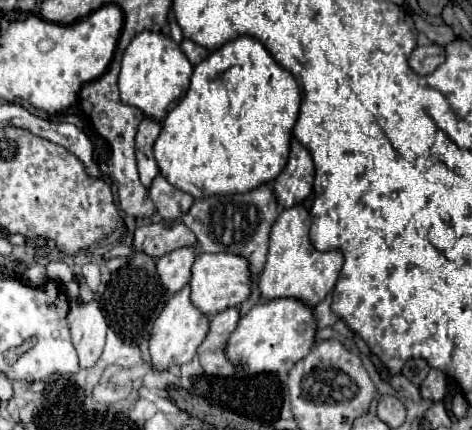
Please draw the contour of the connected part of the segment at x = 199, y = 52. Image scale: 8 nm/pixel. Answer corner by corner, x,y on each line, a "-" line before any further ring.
187,38
181,42
181,50
185,52
185,56
191,60
193,66
199,64
199,60
205,60
205,58
209,56
209,50
207,50
207,48
203,48
203,46
187,40

